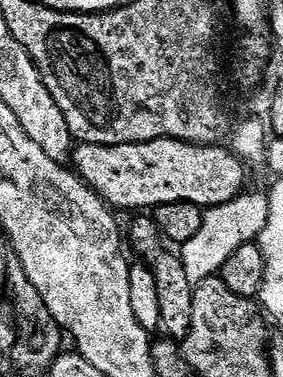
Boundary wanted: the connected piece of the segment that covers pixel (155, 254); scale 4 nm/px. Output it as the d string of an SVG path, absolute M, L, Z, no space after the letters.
M144 213L135 217L138 218L133 221L130 233L128 229L129 246L131 243L135 253L141 256L139 258L143 264L148 266L154 274L156 294L158 294L158 303L160 303L161 324L167 331L165 333L167 338L181 343L191 330L194 286L188 279L187 271L184 270L181 256L167 247L159 228L156 227L153 216Z

